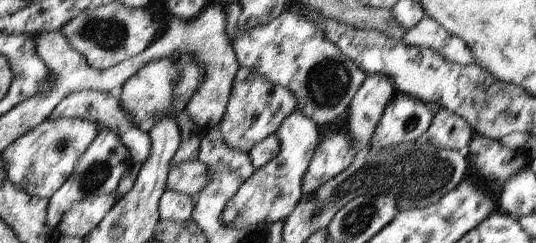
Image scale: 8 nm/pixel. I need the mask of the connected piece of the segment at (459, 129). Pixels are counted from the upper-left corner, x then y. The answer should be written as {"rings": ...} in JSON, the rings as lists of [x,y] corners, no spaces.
{"rings":[[[436,107],[426,137],[437,149],[465,152],[471,143],[473,131],[465,118],[445,108]]]}

